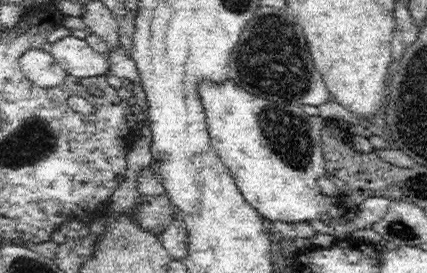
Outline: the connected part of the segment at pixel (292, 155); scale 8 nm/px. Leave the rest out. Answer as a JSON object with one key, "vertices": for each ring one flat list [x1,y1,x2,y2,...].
{"vertices":[[230,79,225,83,203,81,198,91,204,107,210,144,227,166,245,201,263,219,272,222,303,223,319,219,323,215,336,219,343,218,351,210,339,203,339,196,331,197,321,193,321,187,317,184,317,178,327,174,322,152,321,129,329,120,321,116,308,115,296,104,275,103,251,95]]}

